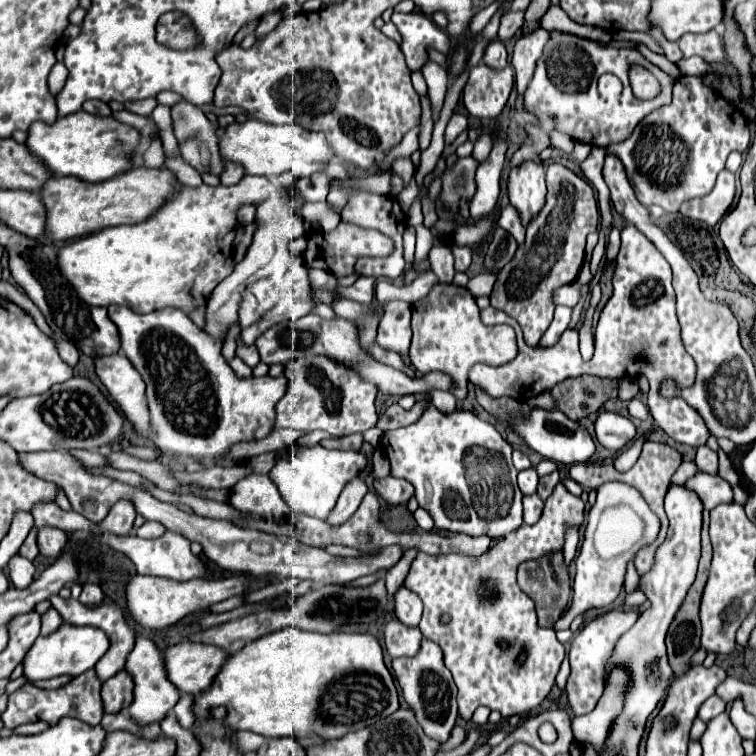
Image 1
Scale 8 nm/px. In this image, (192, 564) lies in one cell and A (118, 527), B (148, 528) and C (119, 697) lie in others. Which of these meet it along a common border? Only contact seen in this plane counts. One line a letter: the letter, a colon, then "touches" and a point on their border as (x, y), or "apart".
A: touches (118, 536)
B: touches (151, 538)
C: apart

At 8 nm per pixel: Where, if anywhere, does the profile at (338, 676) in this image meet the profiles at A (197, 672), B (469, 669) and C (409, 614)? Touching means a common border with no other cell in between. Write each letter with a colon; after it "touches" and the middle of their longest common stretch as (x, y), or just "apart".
A: touches (215, 677)
B: apart
C: apart

